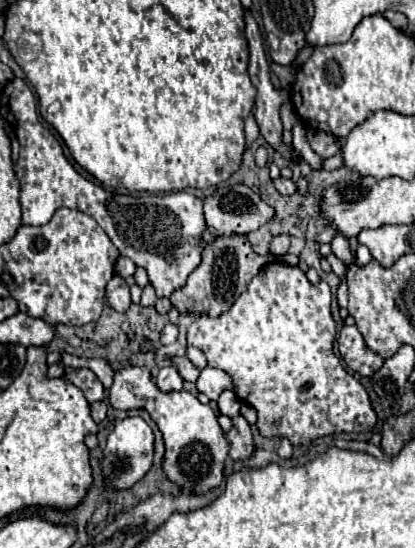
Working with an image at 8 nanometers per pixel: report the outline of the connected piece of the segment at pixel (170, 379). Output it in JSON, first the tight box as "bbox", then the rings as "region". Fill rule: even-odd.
{"bbox":[156,366,182,392],"region":[[[166,366],[166,368],[160,368],[160,372],[156,376],[156,386],[162,392],[182,390],[182,378],[180,378],[180,374],[178,374],[178,370],[174,366]]]}

